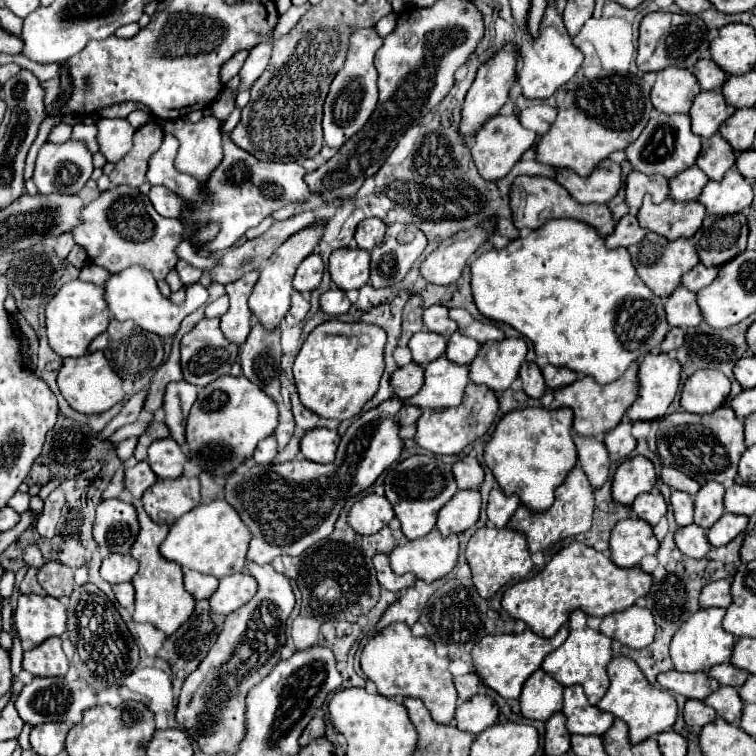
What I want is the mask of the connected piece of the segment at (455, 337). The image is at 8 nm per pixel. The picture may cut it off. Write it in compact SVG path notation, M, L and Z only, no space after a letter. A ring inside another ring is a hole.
M455 331L447 343L445 355L449 361L453 361L457 365L469 365L475 359L477 351L479 351L479 345L471 337Z

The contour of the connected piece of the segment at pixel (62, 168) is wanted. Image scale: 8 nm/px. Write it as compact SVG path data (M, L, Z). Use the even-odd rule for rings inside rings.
M67 141L61 145L55 143L45 143L37 155L35 163L35 173L33 173L33 183L37 185L39 193L49 195L49 193L61 193L61 195L77 195L87 179L93 173L93 163L91 163L91 153L87 147L79 141Z

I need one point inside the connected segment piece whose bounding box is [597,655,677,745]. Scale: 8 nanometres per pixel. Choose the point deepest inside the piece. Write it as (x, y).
(647, 711)

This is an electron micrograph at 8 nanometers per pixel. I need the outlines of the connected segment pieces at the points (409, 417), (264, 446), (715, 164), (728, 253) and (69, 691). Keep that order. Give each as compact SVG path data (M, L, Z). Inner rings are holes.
M403 405L399 415L397 415L397 423L399 425L411 425L411 423L415 423L419 419L419 415L421 415L421 409L417 409L413 405Z
M269 437L269 439L265 439L265 441L261 441L257 445L251 461L255 461L255 463L271 463L273 457L275 457L275 439Z
M715 133L709 141L703 139L703 149L701 155L697 157L697 167L713 181L721 181L727 169L735 165L737 153L733 147L719 135Z
M741 213L707 215L699 231L693 235L699 261L707 267L721 267L745 251L747 233L747 219Z
M35 677L31 685L23 687L23 691L15 703L21 719L31 725L39 725L39 723L47 723L47 721L65 721L69 725L75 725L83 719L83 711L89 707L95 707L95 705L97 705L97 695L83 679L67 681L63 677L51 677L51 679Z

